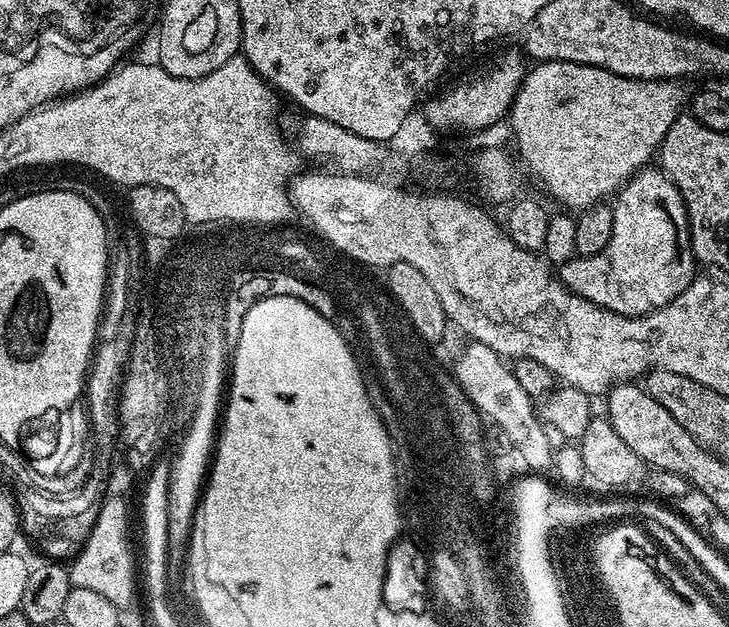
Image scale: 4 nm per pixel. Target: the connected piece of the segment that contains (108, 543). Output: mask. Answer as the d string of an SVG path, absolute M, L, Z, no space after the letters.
M119 464L111 469L107 496L96 515L92 532L83 541L84 549L70 565L70 575L71 587L94 590L102 594L102 598L110 598L116 608L124 610L136 592L136 572L132 569L132 548L128 545L128 504L120 496L131 494L134 473L128 464Z

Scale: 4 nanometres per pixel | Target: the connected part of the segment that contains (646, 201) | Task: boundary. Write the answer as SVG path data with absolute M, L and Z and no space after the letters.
M656 166L635 172L616 193L611 210L610 242L598 254L576 256L559 265L558 278L574 294L606 310L623 316L645 316L692 285L698 264L692 255L688 211L674 182Z

